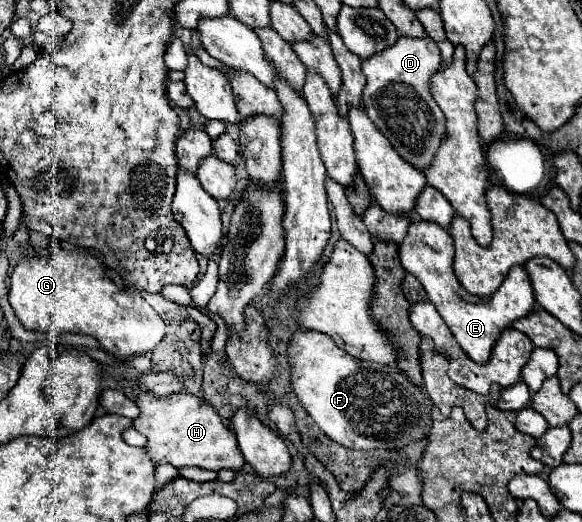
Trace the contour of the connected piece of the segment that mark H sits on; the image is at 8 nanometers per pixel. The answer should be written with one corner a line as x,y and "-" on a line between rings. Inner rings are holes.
147,392
135,394
135,404
139,406
139,416
133,418
133,428
145,434
145,452
155,464
171,464
175,468
197,466
205,470
229,468
233,472
241,470
245,458
237,446
235,434
223,426
221,418
203,398
189,392
177,392
169,396
153,396

